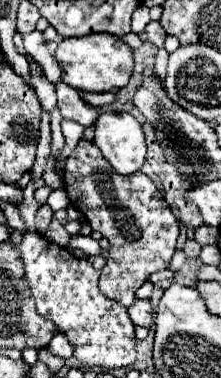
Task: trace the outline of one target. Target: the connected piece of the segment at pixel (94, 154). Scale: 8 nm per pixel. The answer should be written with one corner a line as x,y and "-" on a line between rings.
80,140
68,156
62,180
70,204
82,212
92,230
100,232
110,242
108,260
100,274
100,292
110,300
130,306
136,298
136,290
148,276
168,268
180,234
178,218
144,172
130,176
118,174
88,140

